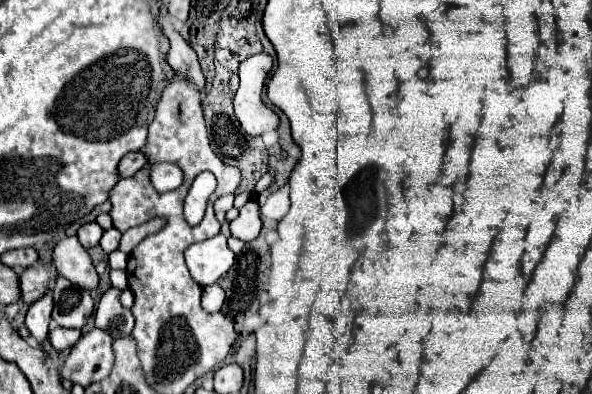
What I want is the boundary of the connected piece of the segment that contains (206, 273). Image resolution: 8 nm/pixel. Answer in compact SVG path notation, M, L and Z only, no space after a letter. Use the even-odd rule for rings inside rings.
M224 234L188 246L184 256L192 278L200 286L216 284L236 260L236 254L228 248Z

